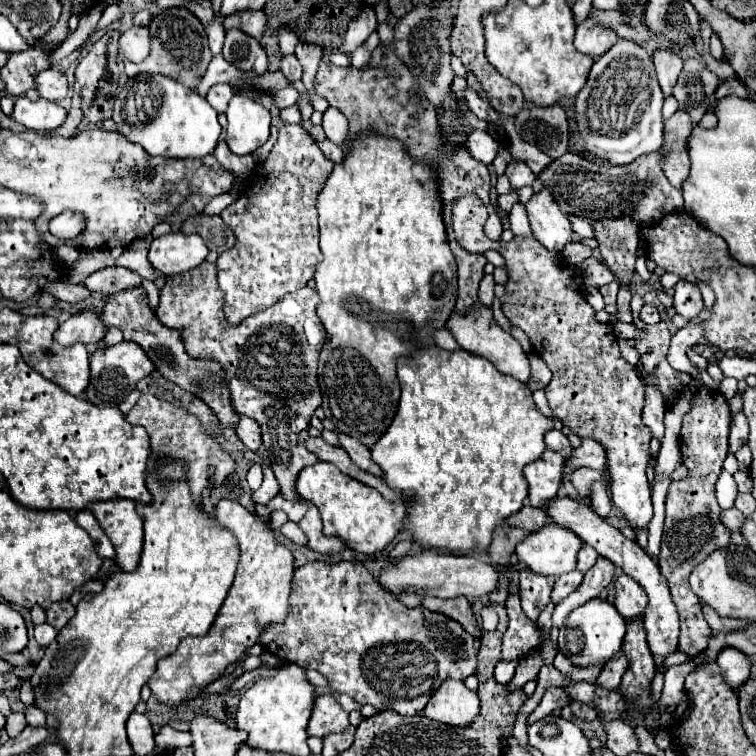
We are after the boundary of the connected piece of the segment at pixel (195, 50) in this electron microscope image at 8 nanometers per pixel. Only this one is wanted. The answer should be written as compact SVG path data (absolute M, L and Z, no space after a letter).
M169 8L151 20L149 32L151 32L153 50L151 50L151 56L139 64L139 70L159 72L179 80L189 88L195 88L201 82L211 62L211 50L207 44L205 26L199 22L199 18L185 8Z

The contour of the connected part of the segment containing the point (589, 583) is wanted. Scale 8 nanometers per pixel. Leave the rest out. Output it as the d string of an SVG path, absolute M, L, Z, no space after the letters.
M599 556L595 566L585 574L583 584L571 596L567 596L561 604L557 604L557 608L553 612L553 626L561 628L563 620L567 618L567 614L571 610L583 606L591 598L597 598L601 594L601 590L613 582L613 578L615 578L615 566L609 564L609 560L605 560L603 556Z

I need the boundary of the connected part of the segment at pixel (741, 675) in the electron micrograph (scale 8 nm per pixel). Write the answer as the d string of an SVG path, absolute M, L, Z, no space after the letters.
M725 648L717 656L717 664L721 666L723 680L731 688L739 688L749 678L751 662L743 652L737 652L737 648Z

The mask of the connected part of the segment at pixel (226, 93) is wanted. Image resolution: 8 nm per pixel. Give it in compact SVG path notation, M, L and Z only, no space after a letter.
M215 84L215 86L211 86L209 92L207 92L209 104L211 104L219 114L225 112L225 108L227 108L227 104L229 104L229 96L233 96L233 88L231 88L229 84Z

